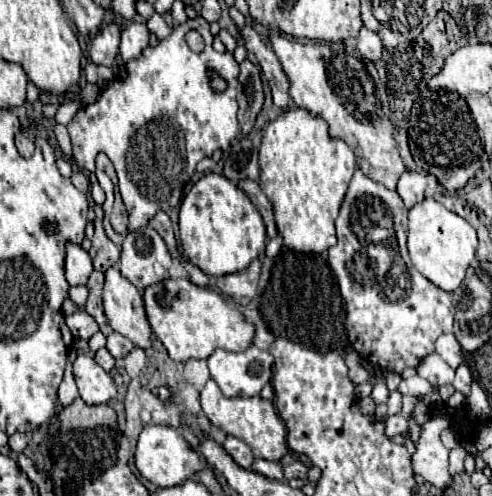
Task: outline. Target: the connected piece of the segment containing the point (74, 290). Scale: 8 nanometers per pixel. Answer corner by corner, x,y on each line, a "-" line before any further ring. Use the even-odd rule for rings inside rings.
85,285
71,287
69,293
67,293
67,299
71,299
77,307
85,307
85,301
87,301
87,287
85,287

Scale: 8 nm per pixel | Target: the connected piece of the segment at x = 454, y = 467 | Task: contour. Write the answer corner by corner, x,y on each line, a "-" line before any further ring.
453,449
449,453
449,473
451,475
457,475
463,471
463,461
467,457
467,451
465,449

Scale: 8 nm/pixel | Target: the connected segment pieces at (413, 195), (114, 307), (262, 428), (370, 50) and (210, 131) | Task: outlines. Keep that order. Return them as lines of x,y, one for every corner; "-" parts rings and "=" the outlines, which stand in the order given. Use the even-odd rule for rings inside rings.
405,171
405,173
399,177
397,193
401,195
405,207
411,209
415,203
423,201
425,187
427,187
427,179
425,179
423,173
417,173
417,171
=
117,269
105,271
103,307
113,331
127,337
135,347
151,347
153,331
145,315
141,291
135,289
=
207,381
205,389
201,391
201,407
203,407
203,413
207,415
207,419
215,427
225,431
227,435
233,435
233,437
245,441
251,447
255,459
281,461
281,457
289,451
287,441
285,441
285,435
287,435
285,425
279,419
271,401
265,401
261,397
249,397
249,399
233,397
233,399
227,399
227,397
223,397
223,393
219,391
215,381
=
361,27
359,37
357,37
357,49
365,59
377,63
381,59
381,53
383,53
383,43
381,43
379,35
375,35
373,31
367,31
365,27
=
195,17
185,21
183,25
175,27
173,33
159,41
157,47
147,47
137,59
127,63
127,77
115,79
101,91
93,105
85,105
75,113
71,123
67,123
67,131
73,143
73,159
79,167
94,172
94,159
99,151
107,153
113,161
115,171
119,175
119,189
121,197
127,207
129,232
141,229
147,221
161,209
169,211
181,201
181,193
185,183
195,171
195,165
203,159
213,155
217,149
227,149
231,141
239,135
237,123
237,75
239,63
231,53
217,53
213,47
213,35
209,33
209,23
203,17
-
189,29
197,29
205,39
205,49
201,53
193,53
185,43
185,33
-
209,73
219,73
225,79
225,91
213,91

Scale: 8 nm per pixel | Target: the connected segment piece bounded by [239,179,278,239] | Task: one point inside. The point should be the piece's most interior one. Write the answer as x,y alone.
253,191

